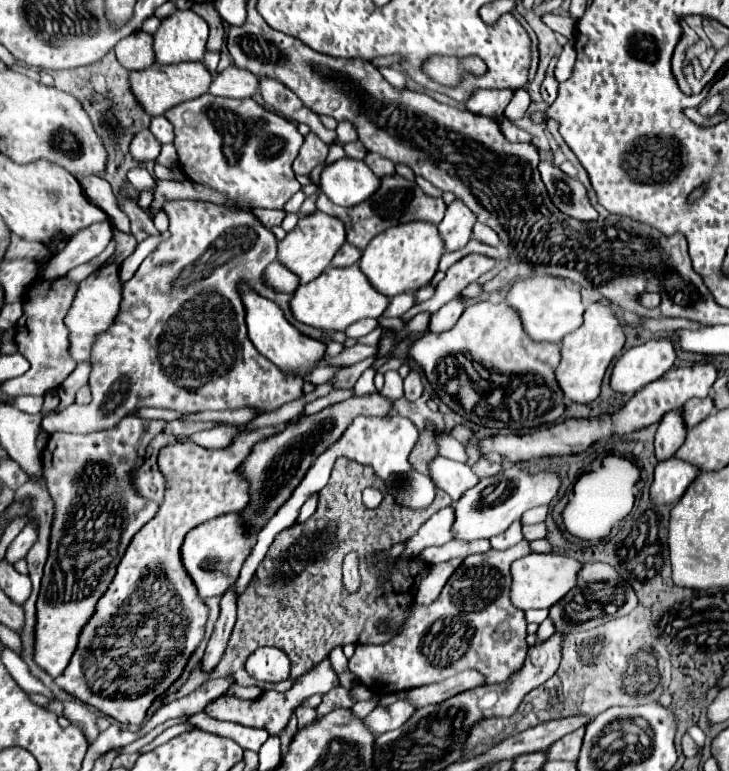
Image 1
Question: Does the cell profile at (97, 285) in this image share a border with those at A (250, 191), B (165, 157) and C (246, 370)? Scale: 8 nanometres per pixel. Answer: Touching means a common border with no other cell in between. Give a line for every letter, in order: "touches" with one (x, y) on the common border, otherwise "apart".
A: apart
B: apart
C: touches (111, 322)

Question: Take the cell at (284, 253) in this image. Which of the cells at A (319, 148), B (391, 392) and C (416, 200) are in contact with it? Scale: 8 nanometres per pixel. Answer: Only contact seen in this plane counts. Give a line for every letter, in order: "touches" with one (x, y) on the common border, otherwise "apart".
A: apart
B: apart
C: touches (335, 217)

